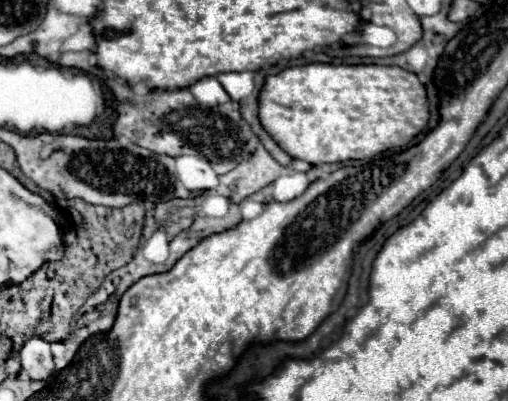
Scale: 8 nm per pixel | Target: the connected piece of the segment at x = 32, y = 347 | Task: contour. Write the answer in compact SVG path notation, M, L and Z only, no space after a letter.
M38 336L30 338L20 350L20 358L22 358L22 370L32 380L50 378L50 374L54 372L50 342L46 342L44 338L38 338Z

